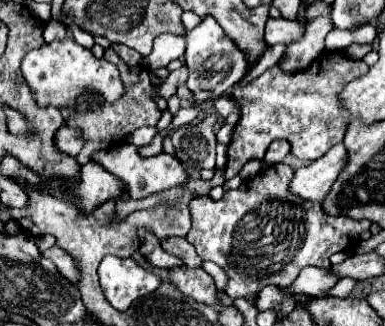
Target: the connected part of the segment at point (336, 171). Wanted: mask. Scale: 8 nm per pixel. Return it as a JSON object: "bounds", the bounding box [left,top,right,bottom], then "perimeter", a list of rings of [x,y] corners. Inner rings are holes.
{"bounds":[289,143,349,201],"perimeter":[[[339,143],[337,147],[331,147],[321,159],[299,167],[289,189],[303,199],[323,201],[333,183],[339,179],[341,171],[345,169],[345,163],[349,163],[347,147]]]}

